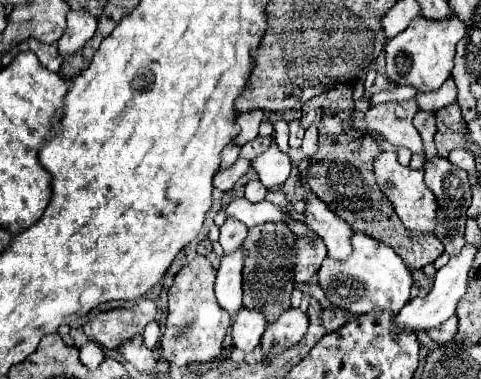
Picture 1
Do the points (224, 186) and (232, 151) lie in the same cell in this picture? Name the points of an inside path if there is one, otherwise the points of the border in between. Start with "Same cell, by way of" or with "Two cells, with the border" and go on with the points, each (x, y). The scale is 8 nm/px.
Two cells, with the border (220, 169), (230, 168), (240, 157)

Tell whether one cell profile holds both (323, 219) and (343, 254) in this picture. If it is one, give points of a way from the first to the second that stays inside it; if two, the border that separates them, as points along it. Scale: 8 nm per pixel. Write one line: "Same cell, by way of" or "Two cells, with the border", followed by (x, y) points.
Same cell, by way of (342, 234)

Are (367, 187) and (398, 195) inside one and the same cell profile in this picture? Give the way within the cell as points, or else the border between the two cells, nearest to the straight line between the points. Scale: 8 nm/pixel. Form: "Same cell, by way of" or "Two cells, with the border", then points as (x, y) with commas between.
Two cells, with the border (384, 152), (374, 163), (377, 186), (389, 199), (397, 216), (399, 216), (407, 230), (418, 232), (419, 234), (435, 235)

